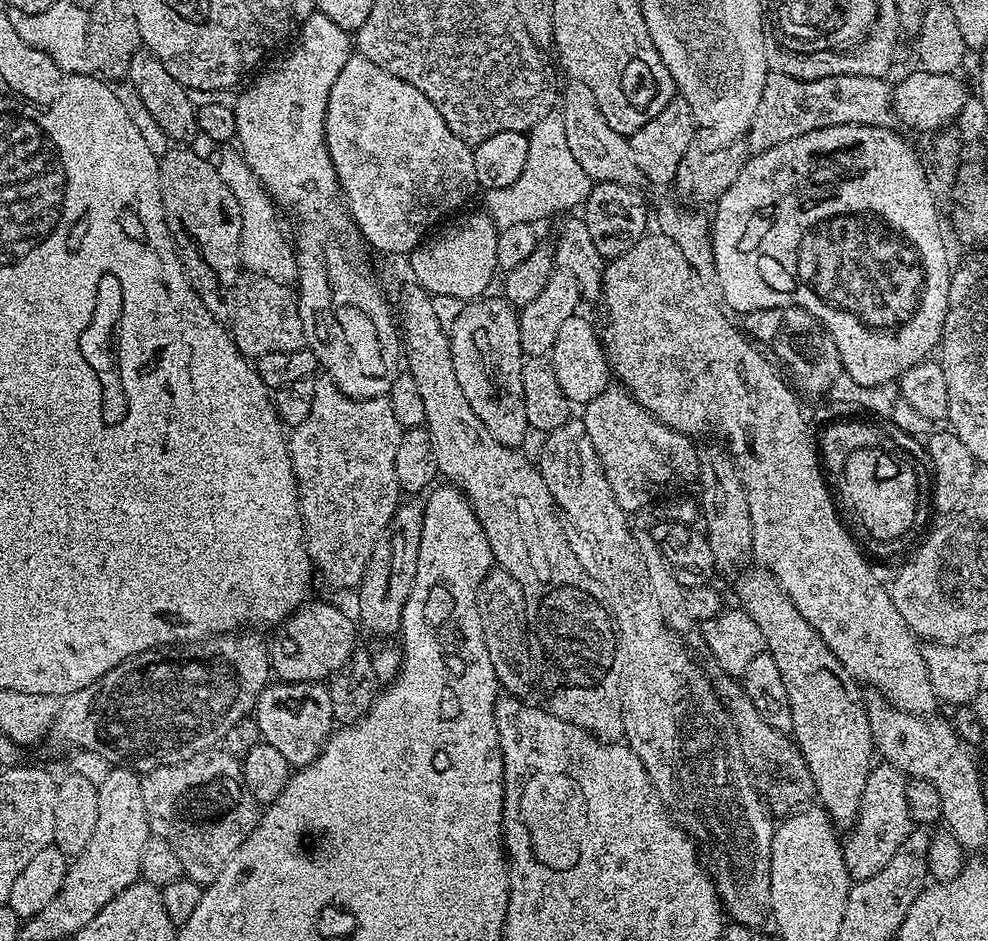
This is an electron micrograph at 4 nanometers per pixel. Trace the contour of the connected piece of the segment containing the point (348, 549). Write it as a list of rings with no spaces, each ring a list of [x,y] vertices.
[[[327,374],[315,377],[313,405],[309,417],[291,429],[288,453],[300,495],[300,521],[304,523],[304,546],[315,571],[324,575],[332,588],[355,589],[376,543],[385,535],[392,516],[402,503],[402,489],[396,480],[394,458],[398,455],[401,427],[387,395],[356,399],[348,397]]]

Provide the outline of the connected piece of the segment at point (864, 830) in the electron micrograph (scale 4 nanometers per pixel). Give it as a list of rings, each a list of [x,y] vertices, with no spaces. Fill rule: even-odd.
[[[884,762],[873,767],[872,773],[866,778],[866,790],[862,794],[860,809],[856,815],[856,823],[852,825],[843,841],[844,862],[849,877],[853,881],[874,878],[878,870],[894,858],[894,854],[906,842],[912,833],[914,823],[907,810],[907,786],[909,781],[904,773]]]

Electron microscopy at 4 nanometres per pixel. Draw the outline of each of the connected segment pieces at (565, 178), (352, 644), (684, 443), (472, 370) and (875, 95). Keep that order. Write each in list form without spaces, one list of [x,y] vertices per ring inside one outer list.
[[[563,115],[543,116],[527,133],[528,149],[526,164],[522,174],[505,188],[490,188],[483,193],[483,211],[487,212],[497,229],[519,224],[535,225],[536,220],[548,216],[551,212],[564,212],[579,209],[592,192],[594,181],[578,166],[569,144],[566,143],[566,126]]]
[[[311,600],[281,620],[273,631],[277,632],[272,636],[272,644],[270,640],[270,668],[277,681],[289,684],[327,681],[357,651],[357,621],[332,604]]]
[[[607,387],[604,392],[583,405],[582,412],[586,434],[590,434],[590,442],[594,442],[594,450],[606,474],[606,482],[610,482],[610,490],[614,490],[614,498],[624,512],[635,514],[639,508],[678,491],[683,484],[688,484],[691,480],[693,483],[699,477],[700,452],[692,445],[695,443],[683,432],[676,432],[651,416],[623,387]]]
[[[504,298],[498,300],[475,300],[463,305],[462,312],[449,327],[451,342],[451,361],[454,362],[454,374],[458,386],[466,397],[466,402],[474,414],[482,419],[490,434],[507,448],[519,449],[529,433],[528,419],[525,412],[525,394],[522,391],[522,370],[525,356],[521,350],[521,330],[519,315],[515,307]]]
[[[769,71],[766,86],[762,86],[762,99],[758,102],[754,122],[746,133],[746,143],[753,153],[757,153],[770,150],[770,146],[778,146],[790,138],[810,134],[810,130],[822,130],[830,126],[865,124],[875,128],[889,127],[894,120],[894,92],[888,82],[884,78],[854,76],[832,76],[818,78],[817,81],[804,81],[788,76],[784,72]]]

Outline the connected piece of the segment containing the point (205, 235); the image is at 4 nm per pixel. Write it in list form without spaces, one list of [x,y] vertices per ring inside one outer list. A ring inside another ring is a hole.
[[[188,146],[169,147],[167,154],[159,157],[160,162],[160,193],[164,217],[172,240],[176,243],[176,250],[180,260],[184,263],[184,270],[188,273],[188,280],[192,289],[202,298],[202,306],[210,310],[210,314],[221,322],[232,319],[234,298],[236,297],[236,283],[242,275],[240,263],[240,235],[242,234],[242,218],[238,198],[230,194],[230,186],[218,178],[218,170],[214,170],[211,159],[207,155],[199,156]]]

